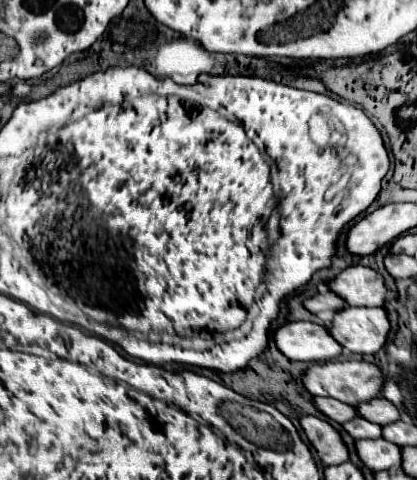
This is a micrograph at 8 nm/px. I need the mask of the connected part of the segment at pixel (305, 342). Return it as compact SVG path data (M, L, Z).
M285 323L275 329L273 341L293 361L329 361L341 353L341 347L337 347L329 331L315 323Z

